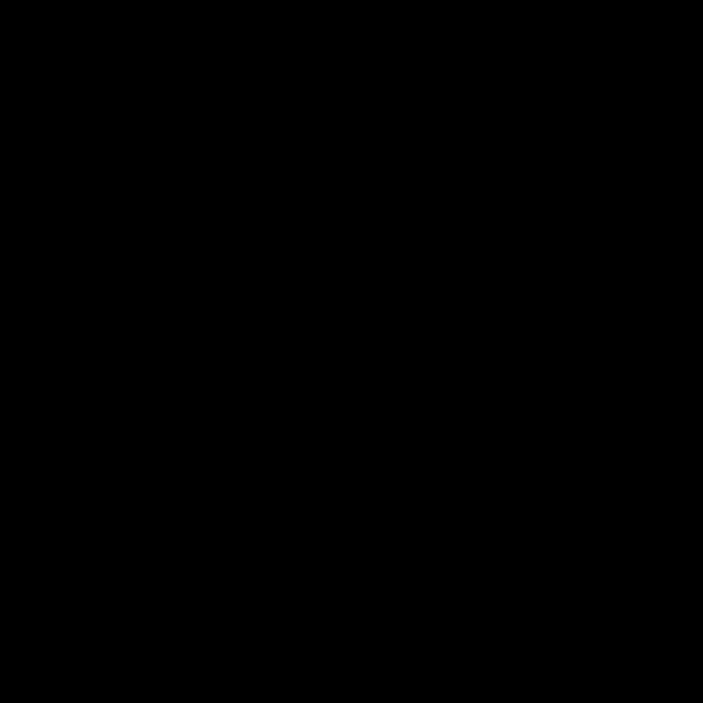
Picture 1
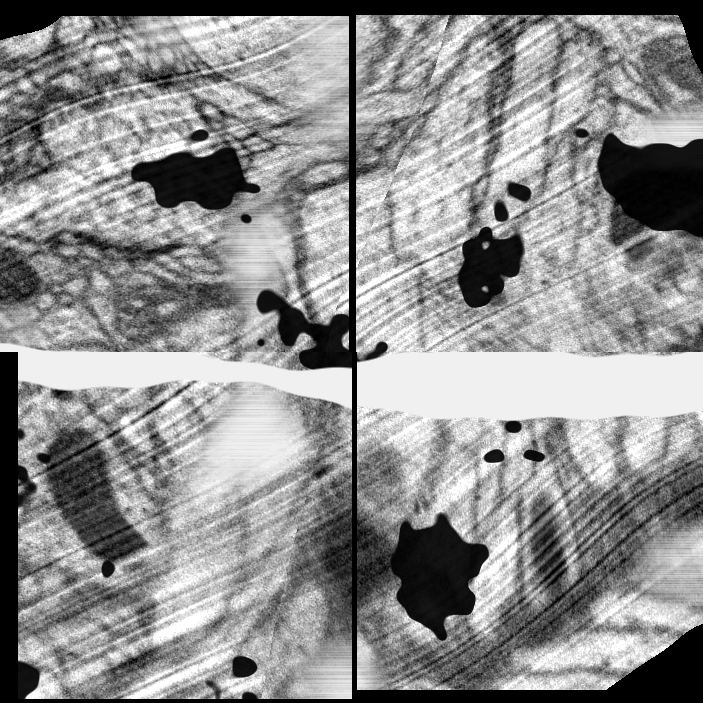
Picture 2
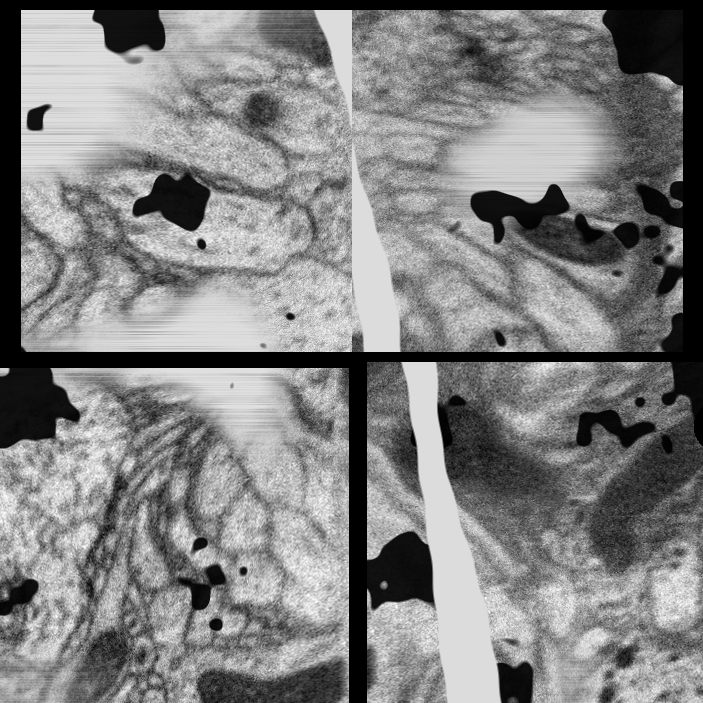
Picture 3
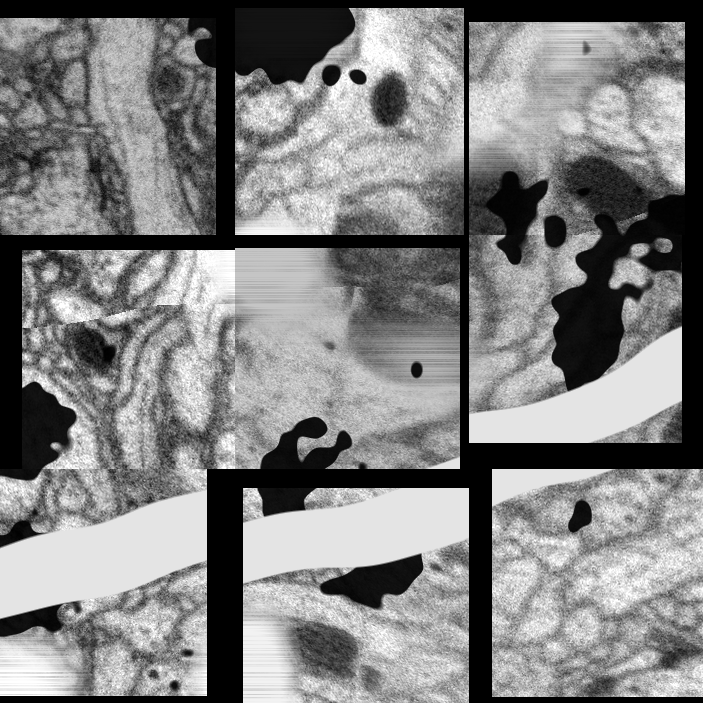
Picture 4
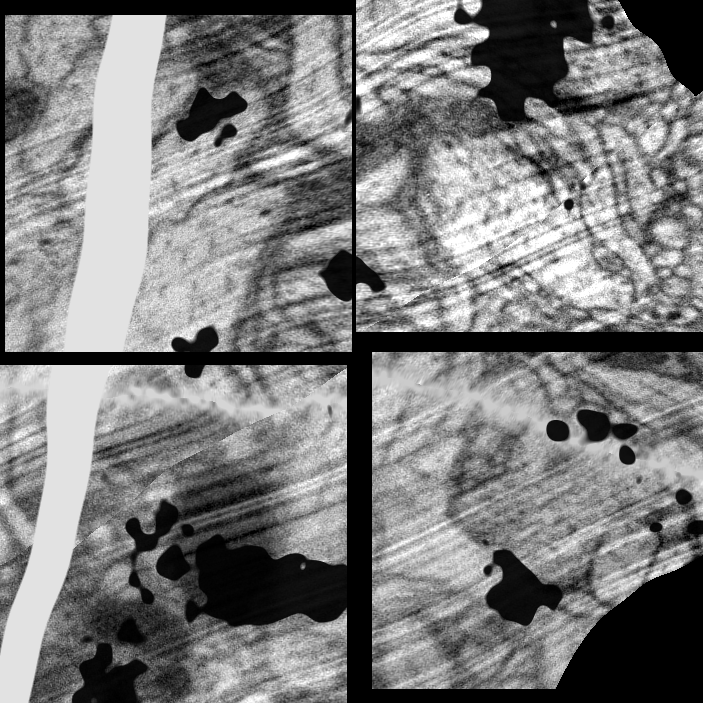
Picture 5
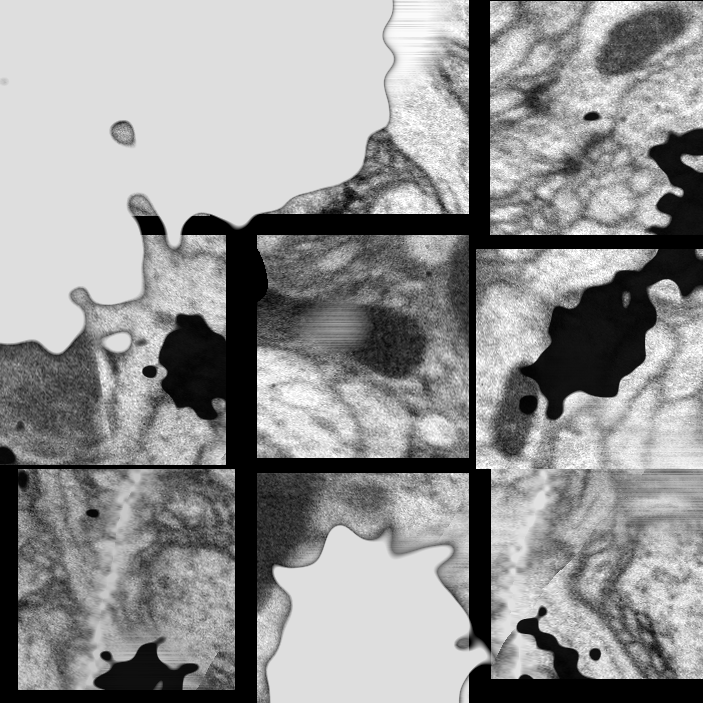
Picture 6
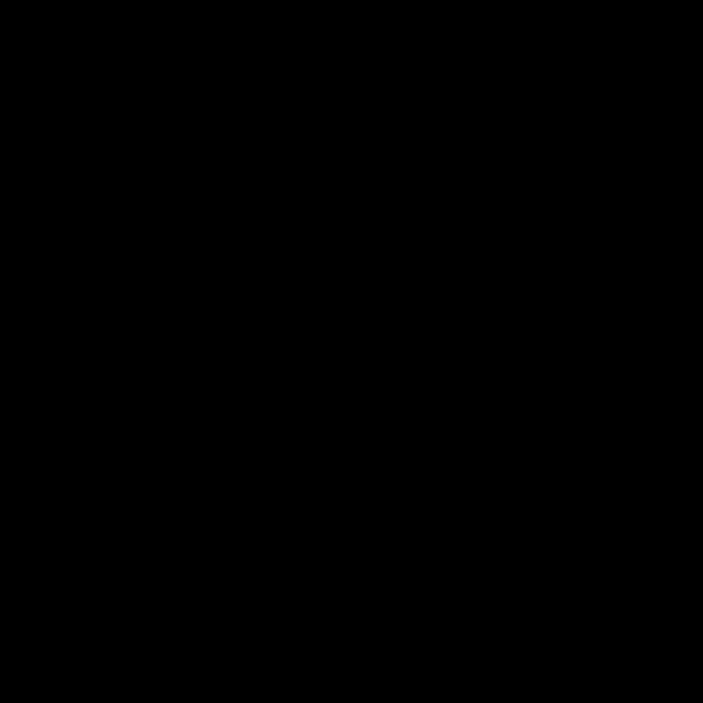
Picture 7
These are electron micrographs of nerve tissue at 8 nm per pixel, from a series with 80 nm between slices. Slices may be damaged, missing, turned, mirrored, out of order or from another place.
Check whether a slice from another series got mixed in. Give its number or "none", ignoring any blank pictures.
none

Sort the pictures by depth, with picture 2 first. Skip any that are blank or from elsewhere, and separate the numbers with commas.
2, 3, 5, 6, 4

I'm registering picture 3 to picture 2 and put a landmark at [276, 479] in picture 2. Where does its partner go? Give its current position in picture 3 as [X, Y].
[335, 496]

